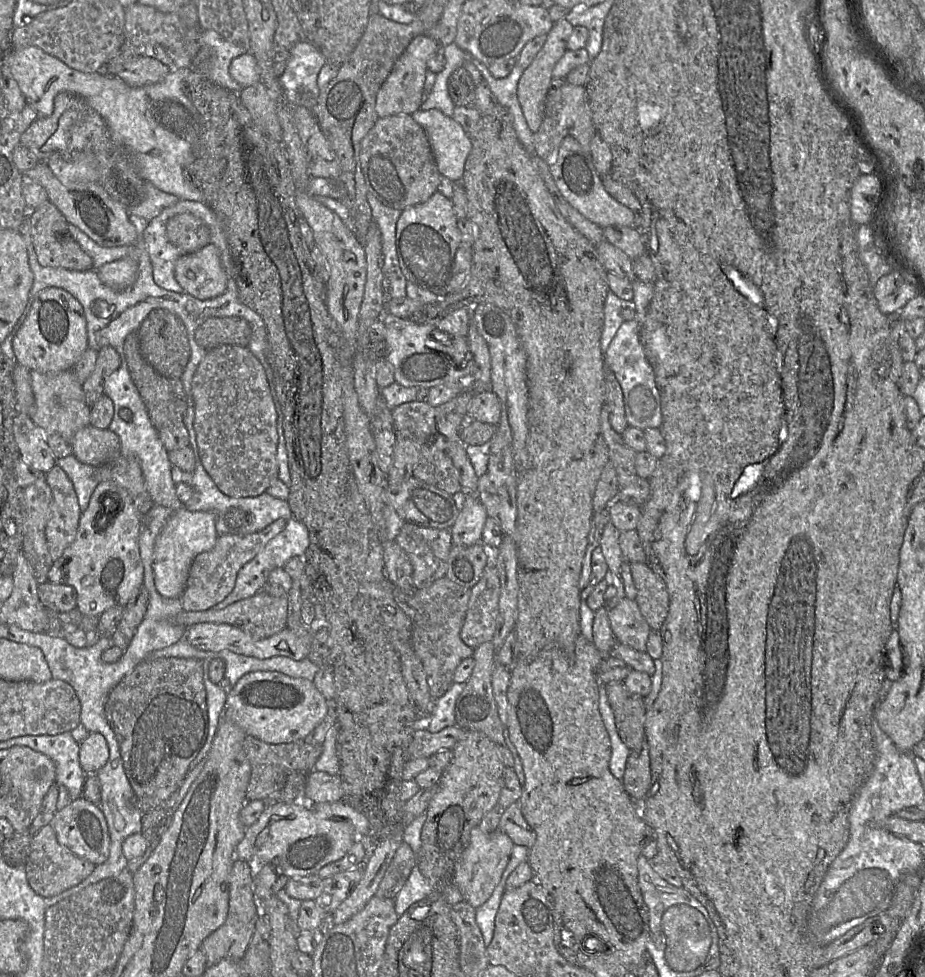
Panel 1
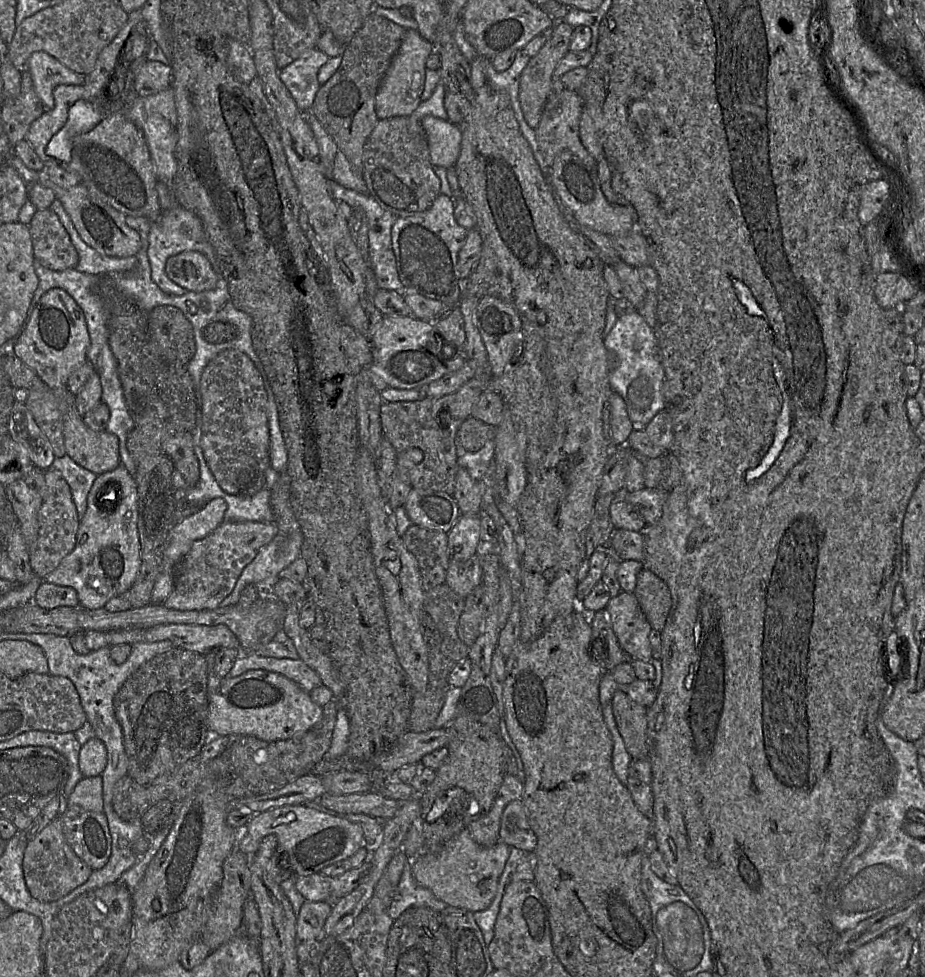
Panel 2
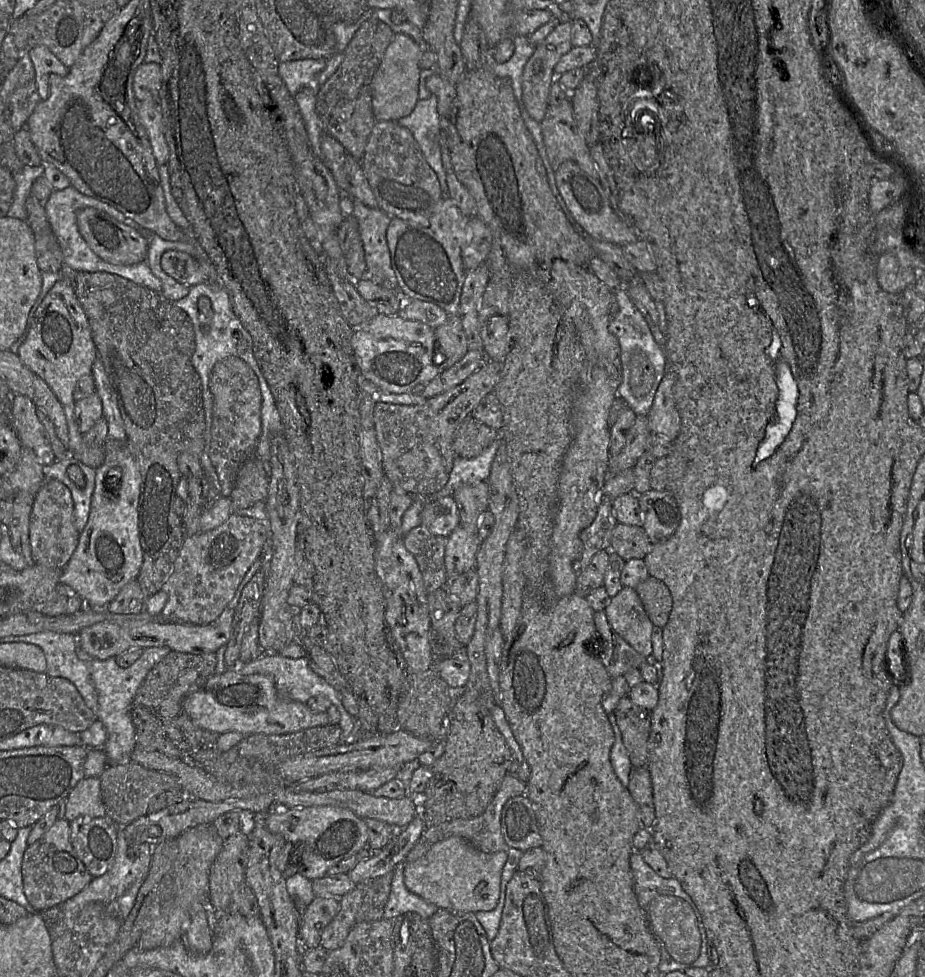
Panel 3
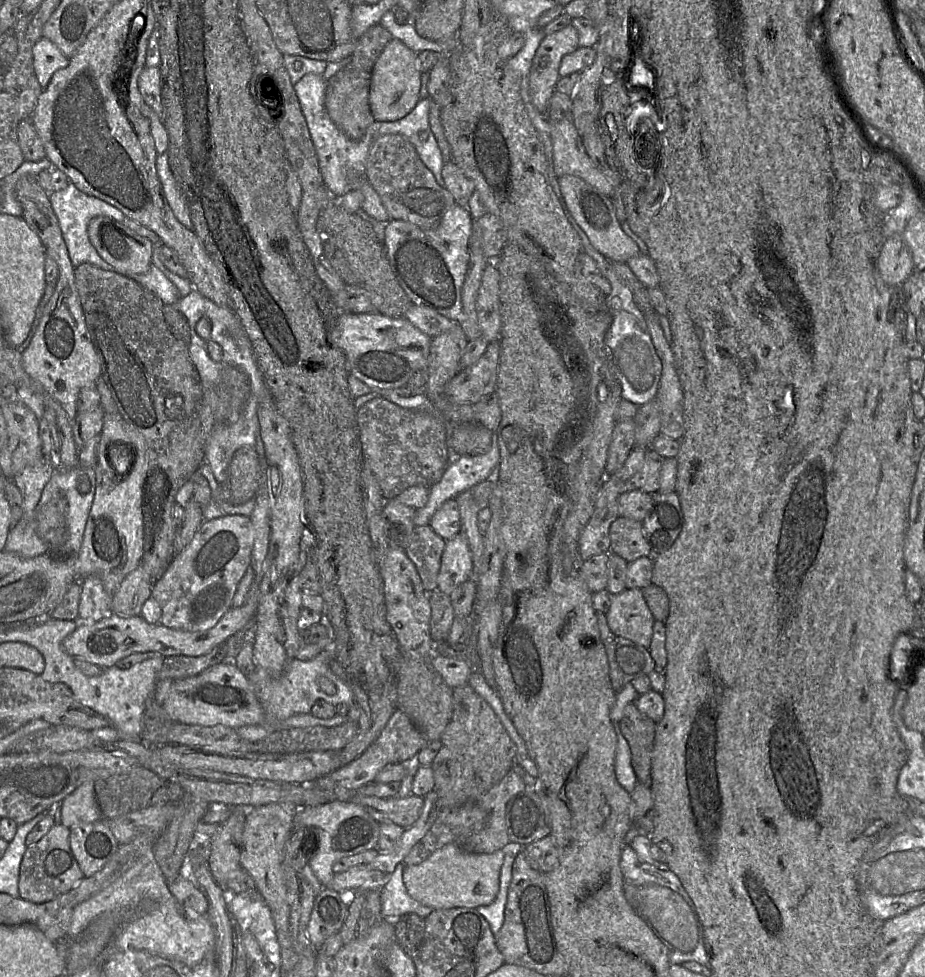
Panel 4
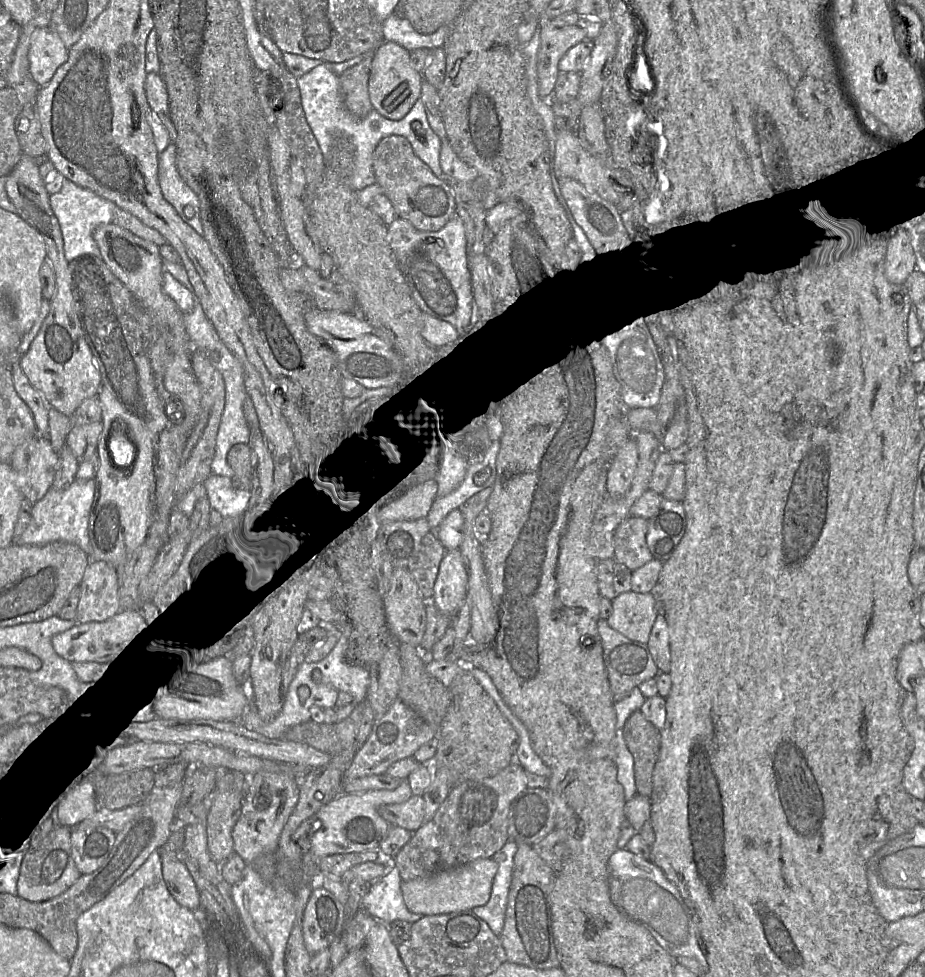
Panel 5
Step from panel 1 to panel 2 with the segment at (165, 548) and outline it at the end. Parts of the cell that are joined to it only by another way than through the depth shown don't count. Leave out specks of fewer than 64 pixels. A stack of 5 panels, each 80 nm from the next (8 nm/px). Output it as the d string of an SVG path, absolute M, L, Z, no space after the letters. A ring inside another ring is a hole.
M214 498L194 514L178 521L173 527L163 554L162 571L152 592L150 604L162 604L174 588L176 569L196 540L212 533L224 522L227 503Z

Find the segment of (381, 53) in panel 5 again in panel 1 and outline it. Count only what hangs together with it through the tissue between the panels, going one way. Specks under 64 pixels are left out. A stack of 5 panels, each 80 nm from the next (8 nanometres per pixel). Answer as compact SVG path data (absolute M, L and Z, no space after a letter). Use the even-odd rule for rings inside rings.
M418 35L409 43L377 93L375 111L379 117L412 115L420 108L428 59L440 49L438 42L429 35Z

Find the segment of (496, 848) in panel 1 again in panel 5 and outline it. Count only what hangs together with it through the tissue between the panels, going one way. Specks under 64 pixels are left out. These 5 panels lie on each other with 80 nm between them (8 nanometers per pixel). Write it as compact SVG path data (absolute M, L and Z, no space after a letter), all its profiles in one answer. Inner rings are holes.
M483 858L464 866L439 871L431 876L402 880L401 890L405 905L411 912L424 916L449 914L483 906L490 899L497 870L498 863L495 860Z

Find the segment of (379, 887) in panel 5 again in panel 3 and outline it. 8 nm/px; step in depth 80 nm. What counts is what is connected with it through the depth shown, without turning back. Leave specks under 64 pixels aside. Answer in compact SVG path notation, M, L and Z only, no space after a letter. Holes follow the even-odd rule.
M405 861L398 863L393 870L391 890L384 909L384 918L393 919L409 912L416 912L429 919L439 908L406 888L404 868Z

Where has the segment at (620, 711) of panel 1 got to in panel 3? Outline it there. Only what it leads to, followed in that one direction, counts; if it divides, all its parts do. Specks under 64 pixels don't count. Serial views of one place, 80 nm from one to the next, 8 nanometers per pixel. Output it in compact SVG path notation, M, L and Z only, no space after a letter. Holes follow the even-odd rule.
M626 696L619 701L615 716L634 769L647 768L651 712L639 707Z

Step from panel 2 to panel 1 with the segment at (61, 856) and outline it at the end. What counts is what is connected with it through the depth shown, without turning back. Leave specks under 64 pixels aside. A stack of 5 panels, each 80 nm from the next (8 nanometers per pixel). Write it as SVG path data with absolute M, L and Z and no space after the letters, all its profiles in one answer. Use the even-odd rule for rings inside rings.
M48 824L32 837L25 870L28 883L35 893L42 897L52 897L79 884L92 873L95 866L62 846L57 840L54 829Z

